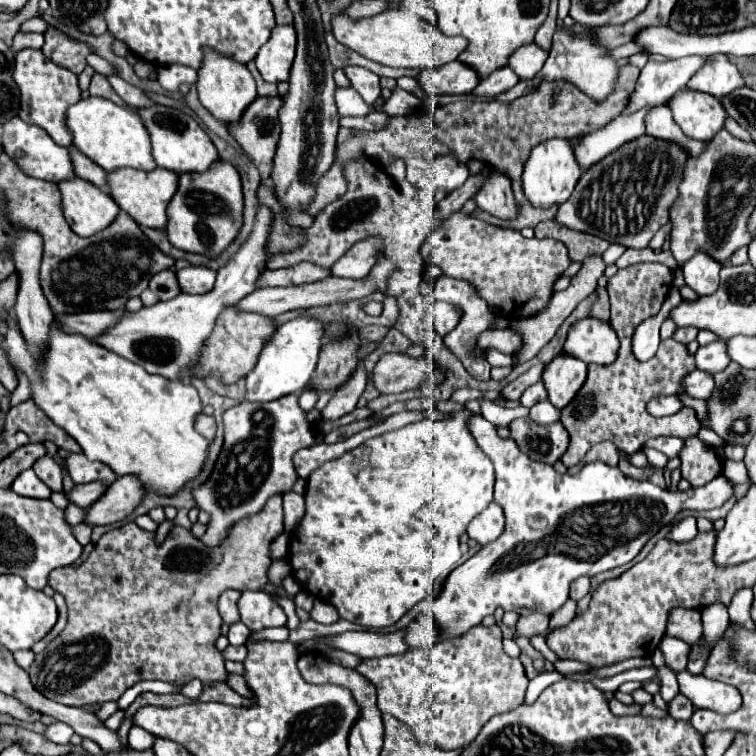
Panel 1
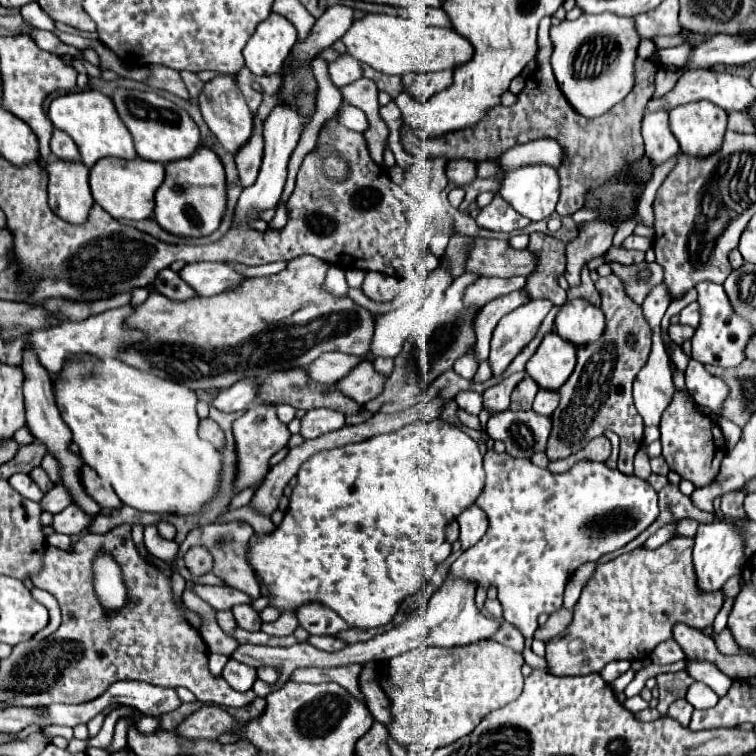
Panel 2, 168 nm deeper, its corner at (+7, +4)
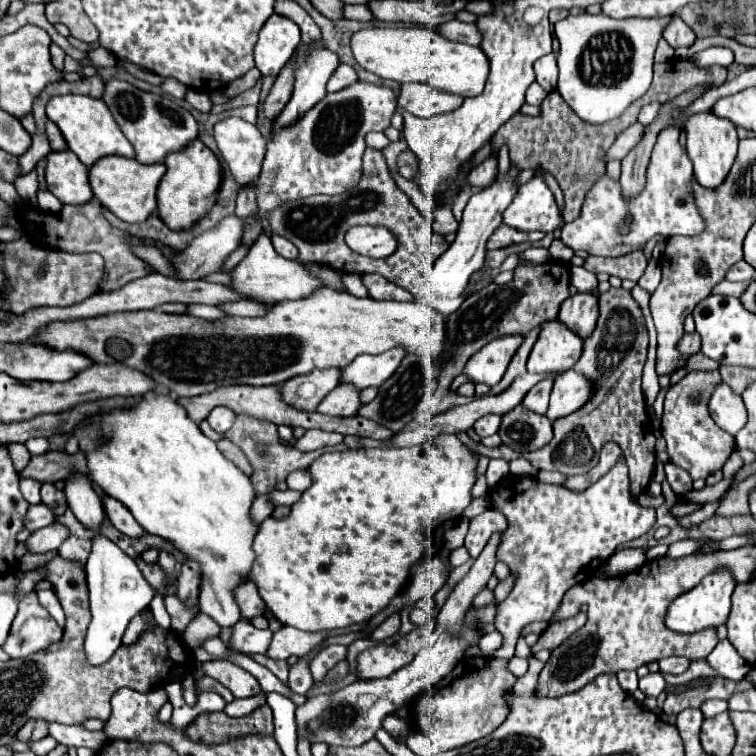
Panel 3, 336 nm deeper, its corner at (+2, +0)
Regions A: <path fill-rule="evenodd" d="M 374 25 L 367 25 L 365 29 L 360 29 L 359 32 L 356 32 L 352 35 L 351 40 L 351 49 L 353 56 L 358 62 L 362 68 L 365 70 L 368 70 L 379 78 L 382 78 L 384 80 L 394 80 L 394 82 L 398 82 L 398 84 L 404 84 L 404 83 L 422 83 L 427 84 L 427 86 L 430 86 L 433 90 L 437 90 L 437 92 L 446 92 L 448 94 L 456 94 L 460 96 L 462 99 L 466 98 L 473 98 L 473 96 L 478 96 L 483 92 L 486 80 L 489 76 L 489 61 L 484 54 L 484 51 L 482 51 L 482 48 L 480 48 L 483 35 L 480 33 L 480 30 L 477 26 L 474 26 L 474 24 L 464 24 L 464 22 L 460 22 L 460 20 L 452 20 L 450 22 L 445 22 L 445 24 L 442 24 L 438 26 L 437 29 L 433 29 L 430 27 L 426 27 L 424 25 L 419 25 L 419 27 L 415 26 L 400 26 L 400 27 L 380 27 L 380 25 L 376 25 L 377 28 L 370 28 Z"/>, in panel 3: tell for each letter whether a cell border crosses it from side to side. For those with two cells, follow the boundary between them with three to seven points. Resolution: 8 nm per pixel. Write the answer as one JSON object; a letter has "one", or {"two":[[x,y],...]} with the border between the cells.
{"A":{"two":[[437,29],[442,36],[448,39],[479,47]]}}

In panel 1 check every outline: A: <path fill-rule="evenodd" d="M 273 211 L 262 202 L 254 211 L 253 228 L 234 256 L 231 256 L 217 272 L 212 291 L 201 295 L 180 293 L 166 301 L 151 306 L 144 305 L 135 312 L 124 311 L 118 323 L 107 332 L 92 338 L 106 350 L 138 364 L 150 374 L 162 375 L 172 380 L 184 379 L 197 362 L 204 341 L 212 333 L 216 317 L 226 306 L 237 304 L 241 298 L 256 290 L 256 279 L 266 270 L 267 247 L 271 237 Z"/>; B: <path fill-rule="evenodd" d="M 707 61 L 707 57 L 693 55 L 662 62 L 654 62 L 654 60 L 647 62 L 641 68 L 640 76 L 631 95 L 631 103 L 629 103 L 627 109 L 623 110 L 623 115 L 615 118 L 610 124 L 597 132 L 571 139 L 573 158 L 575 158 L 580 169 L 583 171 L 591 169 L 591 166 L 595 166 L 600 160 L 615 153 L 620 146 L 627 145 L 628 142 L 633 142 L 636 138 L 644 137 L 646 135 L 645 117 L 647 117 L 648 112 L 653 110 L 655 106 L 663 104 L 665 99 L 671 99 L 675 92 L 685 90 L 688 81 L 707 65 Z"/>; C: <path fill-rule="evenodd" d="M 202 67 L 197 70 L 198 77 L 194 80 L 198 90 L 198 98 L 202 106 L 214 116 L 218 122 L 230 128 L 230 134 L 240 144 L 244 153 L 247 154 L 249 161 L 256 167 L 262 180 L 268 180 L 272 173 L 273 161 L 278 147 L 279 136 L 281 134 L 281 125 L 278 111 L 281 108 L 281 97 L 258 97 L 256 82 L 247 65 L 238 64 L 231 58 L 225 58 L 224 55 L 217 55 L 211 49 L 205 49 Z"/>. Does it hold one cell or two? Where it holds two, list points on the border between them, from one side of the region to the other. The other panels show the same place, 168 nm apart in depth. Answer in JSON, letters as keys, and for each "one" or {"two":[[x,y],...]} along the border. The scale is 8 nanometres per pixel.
{"A":"one","B":{"two":[[655,105],[640,106],[636,110],[623,114]]},"C":{"two":[[257,96],[243,112],[240,121],[230,128]]}}

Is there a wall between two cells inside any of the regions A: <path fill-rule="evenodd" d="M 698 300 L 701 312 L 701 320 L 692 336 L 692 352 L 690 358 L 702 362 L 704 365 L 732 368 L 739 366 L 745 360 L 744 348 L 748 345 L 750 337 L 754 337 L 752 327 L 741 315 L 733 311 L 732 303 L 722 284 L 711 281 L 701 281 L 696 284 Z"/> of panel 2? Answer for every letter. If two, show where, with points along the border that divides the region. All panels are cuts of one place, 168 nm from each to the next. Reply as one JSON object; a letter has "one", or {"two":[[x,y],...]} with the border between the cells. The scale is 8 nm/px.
{"A":"one"}

